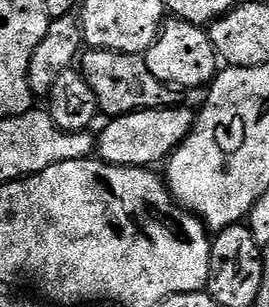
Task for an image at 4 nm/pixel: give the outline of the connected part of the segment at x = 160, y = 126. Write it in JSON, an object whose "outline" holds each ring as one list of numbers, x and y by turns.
{"outline":[[179,105,139,109,137,112,111,118,97,136,97,154,101,160,116,166,147,168,155,166,154,163,161,164,192,133,195,114,194,109]]}

